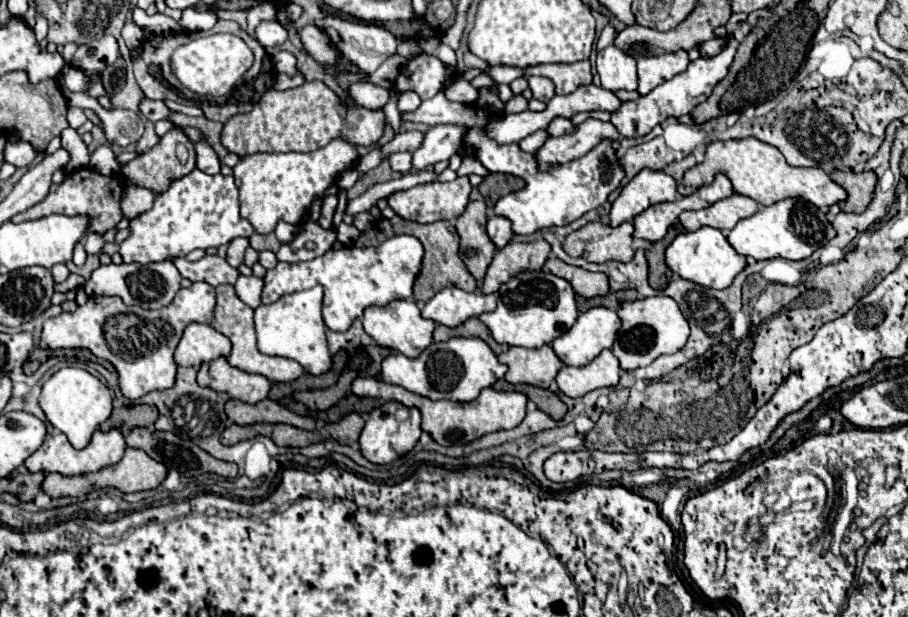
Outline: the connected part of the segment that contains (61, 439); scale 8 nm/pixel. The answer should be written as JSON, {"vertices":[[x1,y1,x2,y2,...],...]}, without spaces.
{"vertices":[[113,428,109,432,101,432,101,430,95,430,95,434,91,436,91,442,83,448,83,450,75,450,67,436,65,434,55,434,55,436,47,436,45,442,37,448,37,452,33,452,27,460,25,460,25,466,29,472,59,472,63,476,77,476,77,474,87,474,87,472,97,472,105,466,111,466,111,464,117,464,125,452,127,444,125,444,125,438,121,434,121,430]]}

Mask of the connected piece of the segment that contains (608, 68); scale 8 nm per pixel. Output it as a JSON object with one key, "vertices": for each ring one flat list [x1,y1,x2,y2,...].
{"vertices":[[615,44,599,52,597,72,601,76,601,86,607,90,637,90,635,58,621,52]]}

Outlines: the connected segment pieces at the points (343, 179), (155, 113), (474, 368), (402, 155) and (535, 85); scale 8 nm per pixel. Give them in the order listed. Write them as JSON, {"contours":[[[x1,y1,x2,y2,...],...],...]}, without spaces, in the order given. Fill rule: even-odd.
{"contours":[[[349,168,349,170,345,170,345,172,339,176,337,186,339,186,339,188,349,190,357,180,359,180,359,172,357,172,357,170,353,170,353,168]],[[147,98,141,102,141,112,143,112,143,116,147,116,153,122,163,120,171,114,171,110,165,104,159,104,159,102,153,102,153,100,147,100]],[[453,338,447,342,429,344,417,358,407,358,403,354,391,354,383,360,381,378,387,384,403,386,415,394,431,400,455,400,471,402,487,386,493,386,507,372,505,364,497,360,493,350,481,338]],[[395,152,389,160,391,160,391,168,395,172,407,172,407,170,411,170,411,154,409,152]],[[529,76,529,88,533,92,533,98,541,102,549,102,555,96,555,84,543,76]]]}

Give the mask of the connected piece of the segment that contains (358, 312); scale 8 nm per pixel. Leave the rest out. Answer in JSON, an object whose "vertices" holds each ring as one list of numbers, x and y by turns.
{"vertices":[[399,234,387,238,379,246,357,248,357,246,335,246,325,254,307,260,307,262,279,262,275,268,267,270,263,282,261,302,271,304,283,294,313,288,321,284,325,288,323,298,323,316,325,324,331,330,345,332,353,324,355,318,363,316,367,306,385,306,391,300,403,298,409,300,413,296,413,284,417,272,421,270,423,260,423,244,415,236]]}

